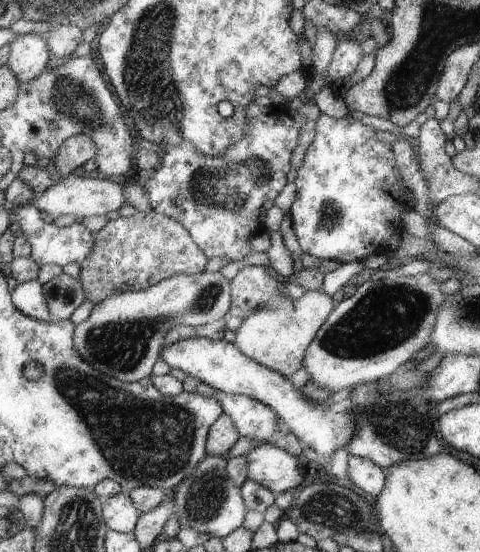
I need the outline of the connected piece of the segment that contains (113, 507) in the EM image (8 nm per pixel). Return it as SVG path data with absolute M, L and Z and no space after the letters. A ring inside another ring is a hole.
M125 492L107 499L103 503L103 512L110 530L122 533L135 532L138 520L142 518L142 512Z

